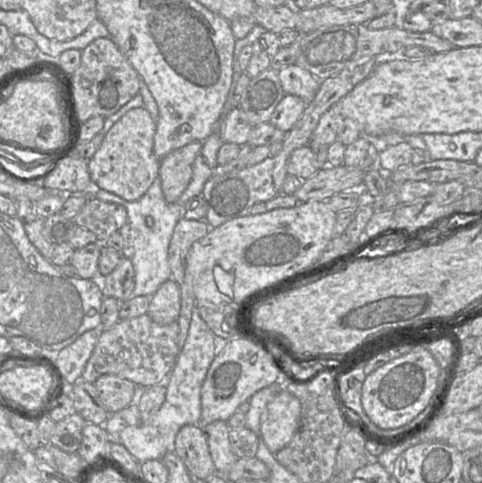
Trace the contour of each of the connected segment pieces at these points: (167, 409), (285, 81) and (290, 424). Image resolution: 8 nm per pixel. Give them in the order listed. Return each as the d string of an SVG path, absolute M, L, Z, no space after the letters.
M194 307L188 330L188 336L181 349L166 386L165 400L160 409L151 417L148 424L140 419L138 406L129 405L109 417L99 425L107 431L111 442L123 445L139 464L147 460L161 460L168 452L175 451L175 439L178 431L189 424L199 424L202 412L201 389L208 369L217 355L217 348L226 342L217 338Z
M293 64L278 71L286 95L295 95L309 103L319 89L320 81L309 71Z
M282 389L261 415L260 436L267 448L276 454L292 440L300 421L301 401Z

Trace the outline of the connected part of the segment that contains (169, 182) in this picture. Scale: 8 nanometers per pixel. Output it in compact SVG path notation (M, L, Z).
M192 142L172 151L160 160L159 177L168 203L178 202L189 185L193 174L193 163L196 156L201 154L202 142Z

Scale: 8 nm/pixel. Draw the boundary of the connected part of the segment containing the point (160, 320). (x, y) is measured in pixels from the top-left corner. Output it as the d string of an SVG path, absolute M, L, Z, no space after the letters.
M170 278L151 296L147 315L157 324L167 325L178 320L180 309L180 289Z

